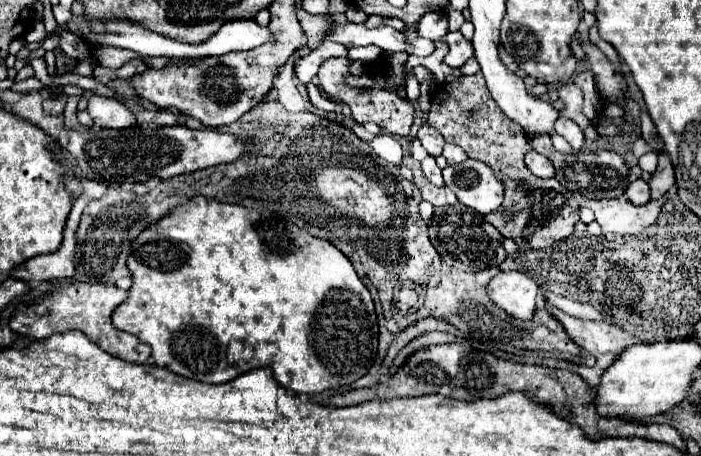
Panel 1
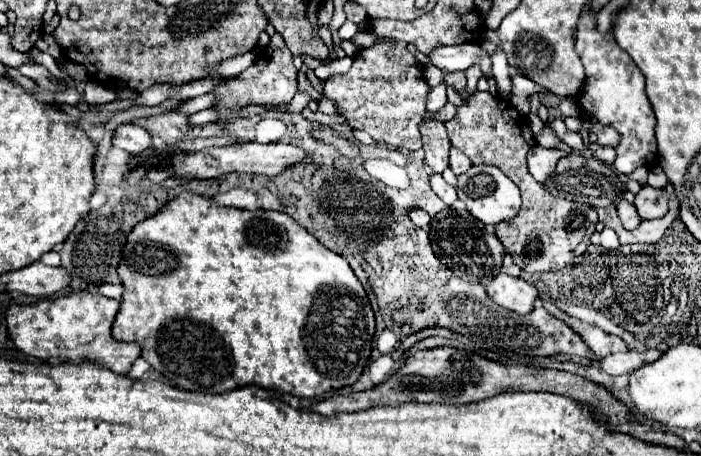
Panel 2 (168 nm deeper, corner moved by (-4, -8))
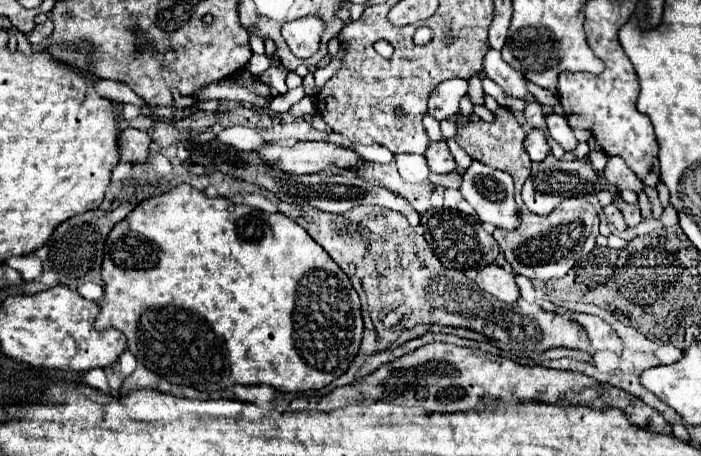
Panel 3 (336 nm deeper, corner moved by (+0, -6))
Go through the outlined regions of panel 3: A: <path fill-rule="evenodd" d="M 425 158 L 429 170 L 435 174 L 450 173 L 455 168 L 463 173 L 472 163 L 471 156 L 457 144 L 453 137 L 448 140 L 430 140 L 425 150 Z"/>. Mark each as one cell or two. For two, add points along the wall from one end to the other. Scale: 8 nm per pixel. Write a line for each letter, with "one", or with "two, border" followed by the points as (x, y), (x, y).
A: two, border (446, 140), (448, 150), (456, 167)

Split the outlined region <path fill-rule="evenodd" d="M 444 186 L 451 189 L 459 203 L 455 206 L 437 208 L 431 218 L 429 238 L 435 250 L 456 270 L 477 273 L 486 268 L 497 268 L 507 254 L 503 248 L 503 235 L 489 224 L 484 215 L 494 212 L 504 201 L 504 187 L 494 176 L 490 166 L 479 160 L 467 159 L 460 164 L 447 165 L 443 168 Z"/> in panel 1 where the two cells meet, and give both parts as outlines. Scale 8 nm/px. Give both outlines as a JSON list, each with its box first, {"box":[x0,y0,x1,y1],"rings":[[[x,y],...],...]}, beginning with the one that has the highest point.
[{"box":[443,159,504,215],"rings":[[[467,159],[443,168],[444,186],[451,189],[459,203],[487,215],[504,201],[504,187],[490,166],[479,160]]]},{"box":[429,203,507,273],"rings":[[[461,203],[435,210],[429,226],[429,238],[440,257],[456,270],[477,273],[486,268],[497,268],[507,257],[501,243],[503,235],[485,220],[483,214]]]}]

